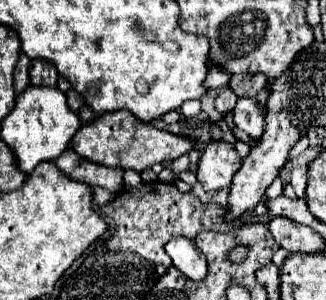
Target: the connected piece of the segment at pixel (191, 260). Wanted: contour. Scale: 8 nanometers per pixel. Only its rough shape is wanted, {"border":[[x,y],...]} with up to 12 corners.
{"border":[[188,238],[164,250],[188,280],[206,278],[206,256]]}

